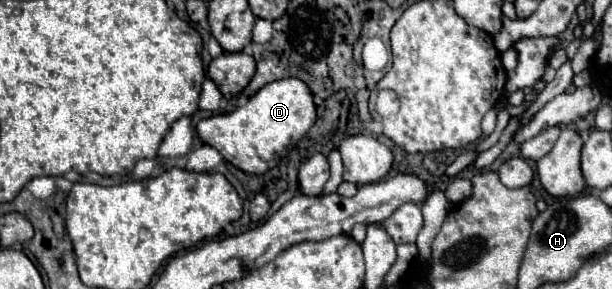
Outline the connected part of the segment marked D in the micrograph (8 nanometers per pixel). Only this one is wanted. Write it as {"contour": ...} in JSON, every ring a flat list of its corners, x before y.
{"contour":[[287,77,265,85,249,99,247,105,237,107,233,113,221,113,199,121,197,135,241,171,261,175,275,167,313,127,313,123,315,103,309,87,297,77]]}

